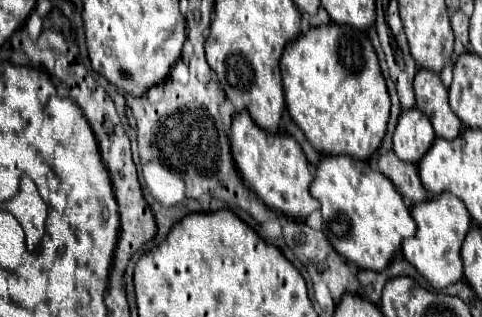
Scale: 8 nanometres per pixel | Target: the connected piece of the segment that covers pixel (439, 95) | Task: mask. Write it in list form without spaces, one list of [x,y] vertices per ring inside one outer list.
[[[419,69],[413,81],[415,107],[429,117],[437,137],[455,139],[461,133],[461,121],[449,107],[449,93],[433,71]]]

